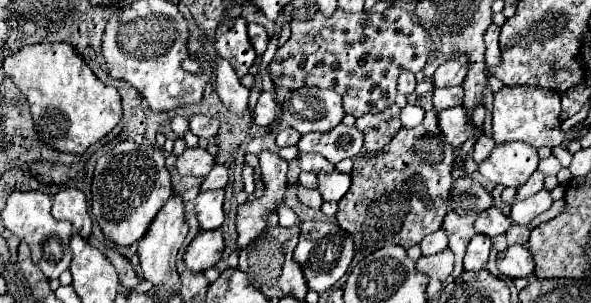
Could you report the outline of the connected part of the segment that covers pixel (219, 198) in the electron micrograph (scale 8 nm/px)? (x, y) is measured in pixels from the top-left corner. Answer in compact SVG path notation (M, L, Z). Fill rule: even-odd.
M224 189L206 191L196 197L196 219L202 231L218 229L222 225L224 221L222 201L224 201Z

